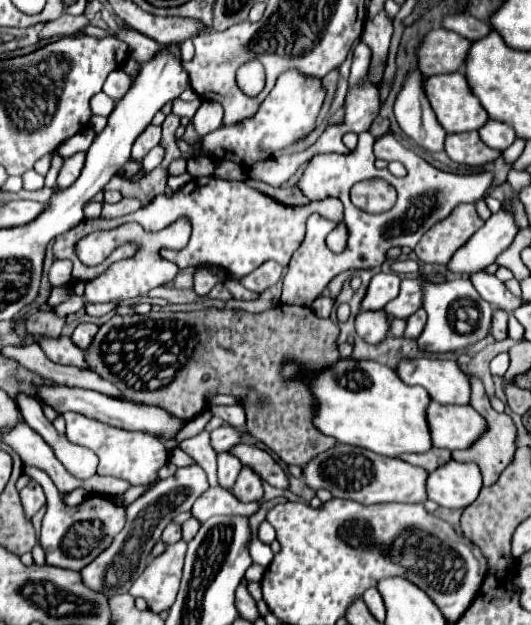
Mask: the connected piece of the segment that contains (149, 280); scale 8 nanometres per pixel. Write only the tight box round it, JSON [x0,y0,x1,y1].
[55,223,177,317]

